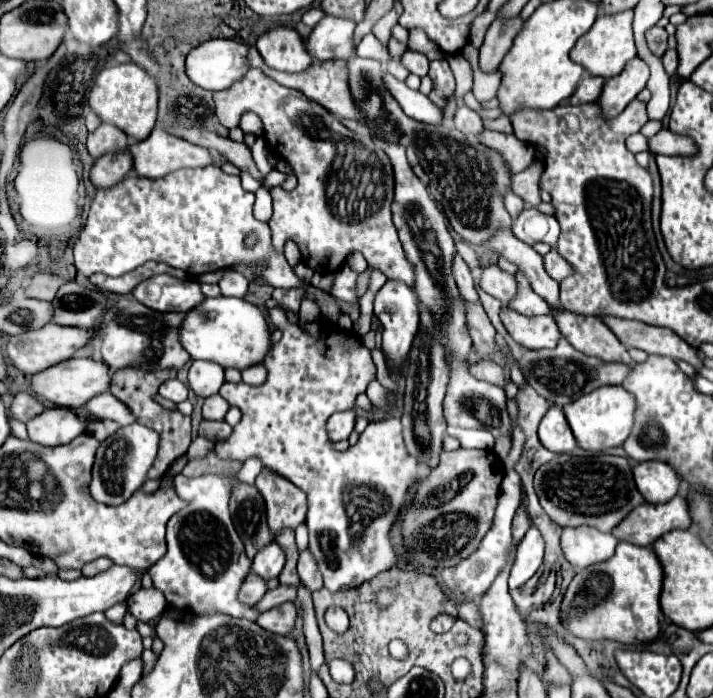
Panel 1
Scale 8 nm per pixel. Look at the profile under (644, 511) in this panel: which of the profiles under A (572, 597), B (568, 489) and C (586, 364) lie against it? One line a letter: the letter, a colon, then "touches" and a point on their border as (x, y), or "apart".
A: touches (635, 543)
B: touches (626, 515)
C: apart

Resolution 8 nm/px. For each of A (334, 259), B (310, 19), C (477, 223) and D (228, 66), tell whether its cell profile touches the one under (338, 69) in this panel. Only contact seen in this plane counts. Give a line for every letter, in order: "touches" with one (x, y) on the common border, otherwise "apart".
A: touches (298, 90)
B: apart
C: touches (350, 92)
D: touches (248, 57)

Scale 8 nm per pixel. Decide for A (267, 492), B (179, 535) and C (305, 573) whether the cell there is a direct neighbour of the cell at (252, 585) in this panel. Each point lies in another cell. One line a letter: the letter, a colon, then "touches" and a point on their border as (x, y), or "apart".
A: apart
B: touches (239, 590)
C: apart

